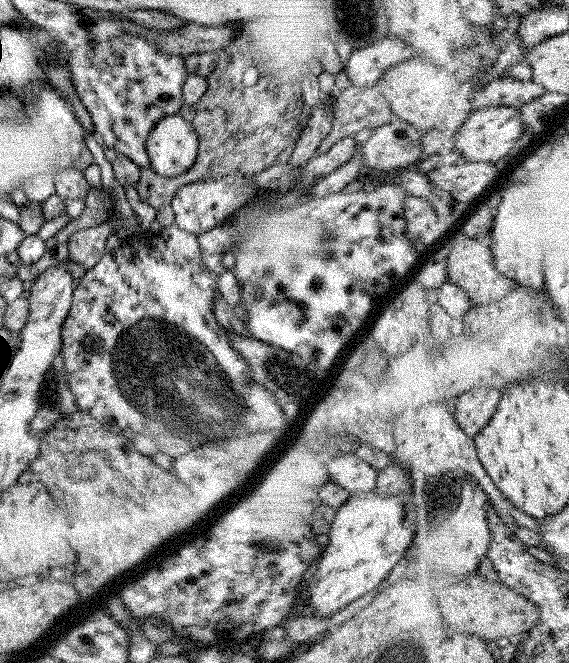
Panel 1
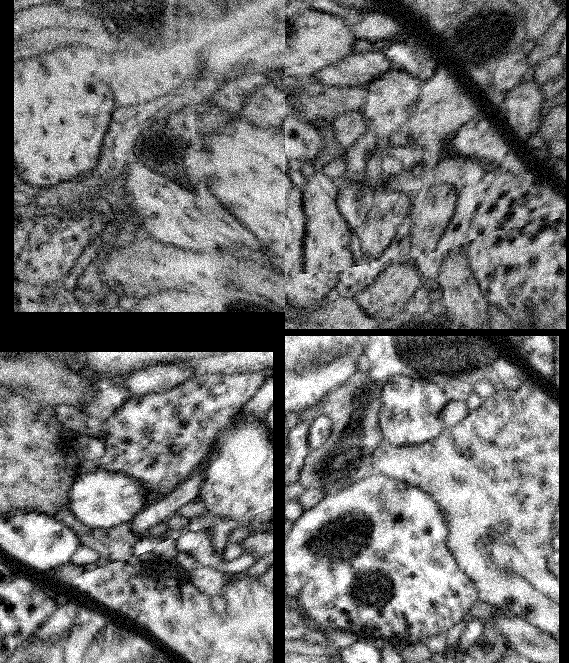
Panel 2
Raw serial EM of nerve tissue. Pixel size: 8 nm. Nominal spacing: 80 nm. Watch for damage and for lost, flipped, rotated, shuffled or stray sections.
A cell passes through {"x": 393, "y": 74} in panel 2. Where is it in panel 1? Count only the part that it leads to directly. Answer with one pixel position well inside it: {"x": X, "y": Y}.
{"x": 492, "y": 130}

